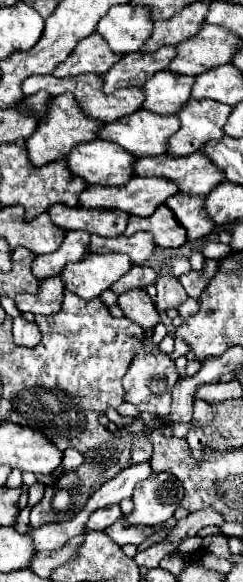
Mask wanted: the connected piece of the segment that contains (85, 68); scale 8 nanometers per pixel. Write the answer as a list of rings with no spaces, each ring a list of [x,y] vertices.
[[[91,34],[83,40],[79,40],[79,44],[71,52],[71,56],[63,64],[57,64],[53,74],[57,78],[77,76],[77,74],[97,74],[97,76],[101,76],[119,58],[121,58],[119,54],[115,54],[107,48],[105,40],[99,34]]]

